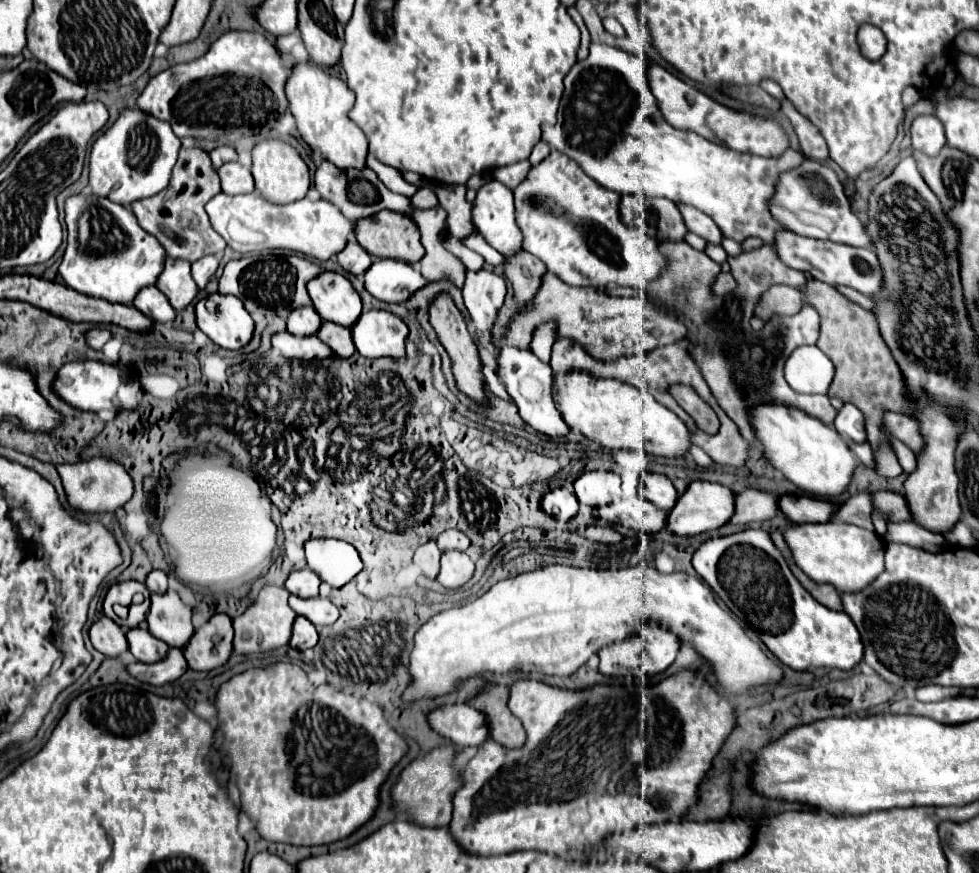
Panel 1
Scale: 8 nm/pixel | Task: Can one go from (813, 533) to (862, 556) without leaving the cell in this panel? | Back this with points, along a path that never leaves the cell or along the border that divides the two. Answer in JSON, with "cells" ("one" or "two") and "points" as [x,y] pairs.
{"cells":"one","points":[[820,540],[853,553]]}

